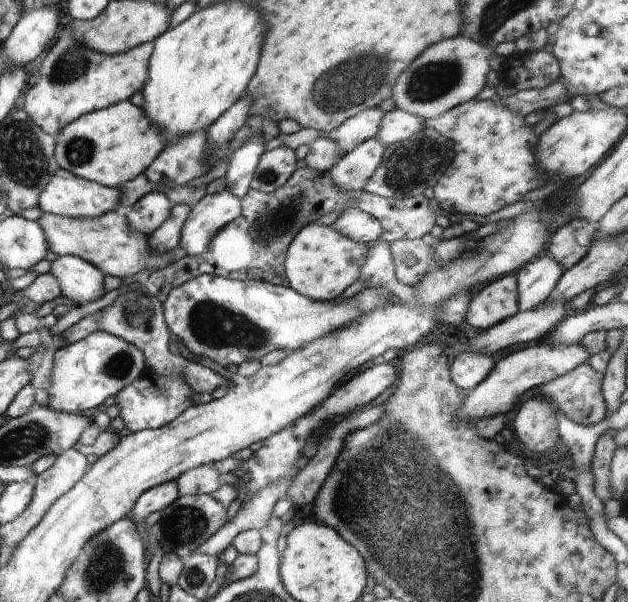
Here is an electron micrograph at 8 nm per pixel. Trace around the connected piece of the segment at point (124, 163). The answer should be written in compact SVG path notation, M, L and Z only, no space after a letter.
M126 100L65 125L55 137L54 166L100 185L118 188L143 174L166 145L163 131L151 122L142 108Z

